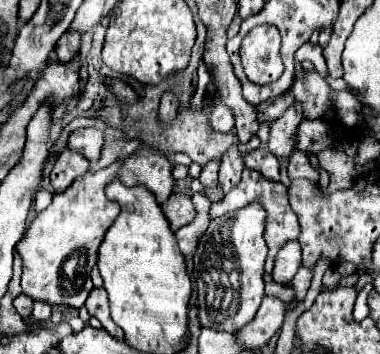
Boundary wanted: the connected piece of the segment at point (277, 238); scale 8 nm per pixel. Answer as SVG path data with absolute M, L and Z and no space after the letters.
M245 168L243 170L243 178L241 182L235 186L235 190L231 190L225 200L217 202L217 204L211 204L211 210L209 210L209 218L219 218L219 216L225 216L227 212L233 212L233 210L239 210L239 208L245 208L249 206L251 202L259 202L265 210L267 210L267 226L265 226L265 242L267 242L267 248L269 248L269 254L267 254L267 262L265 262L265 272L269 274L273 270L273 264L275 264L275 254L279 252L279 248L289 242L289 240L295 240L301 232L299 228L299 222L297 222L297 216L295 212L291 210L289 206L289 198L287 198L287 188L279 182L267 182L257 170L249 170Z

